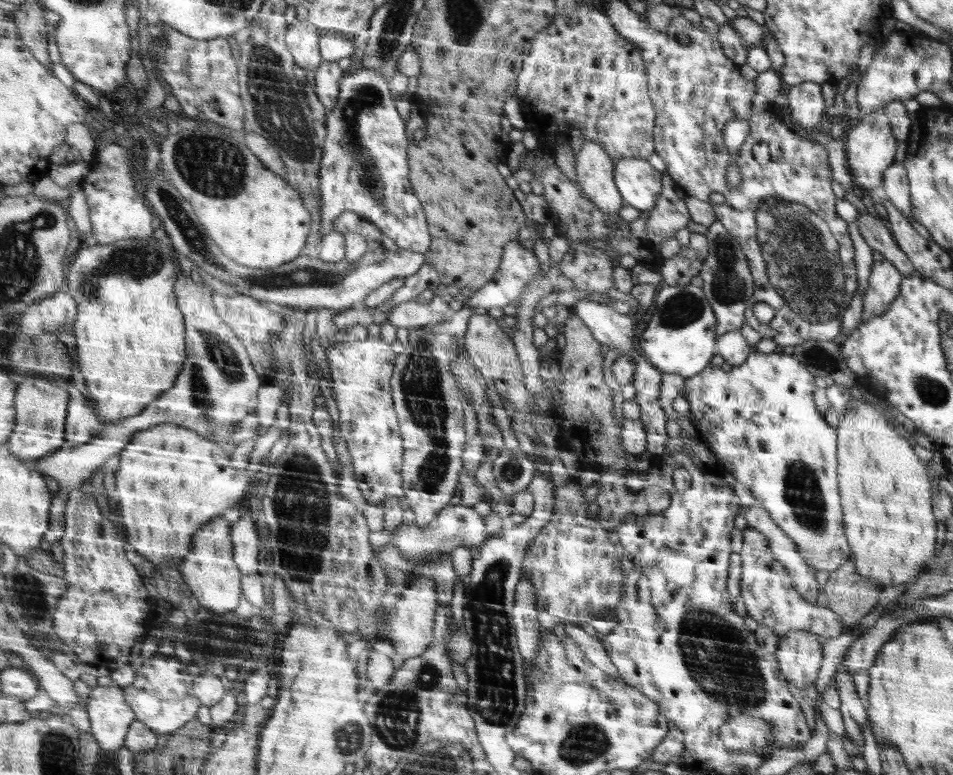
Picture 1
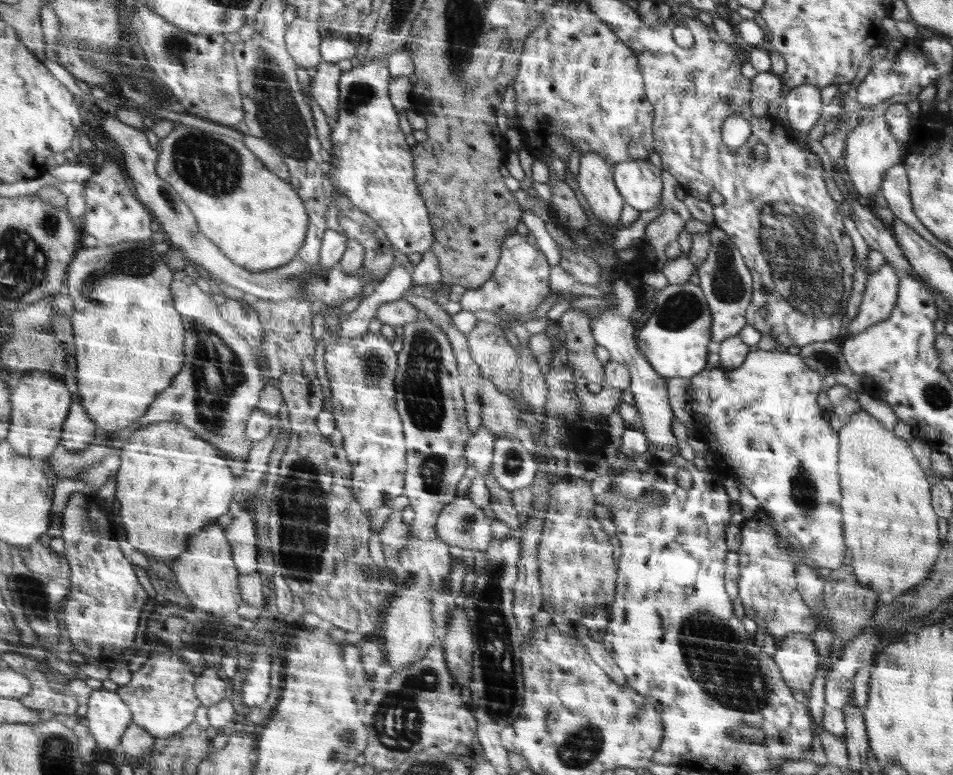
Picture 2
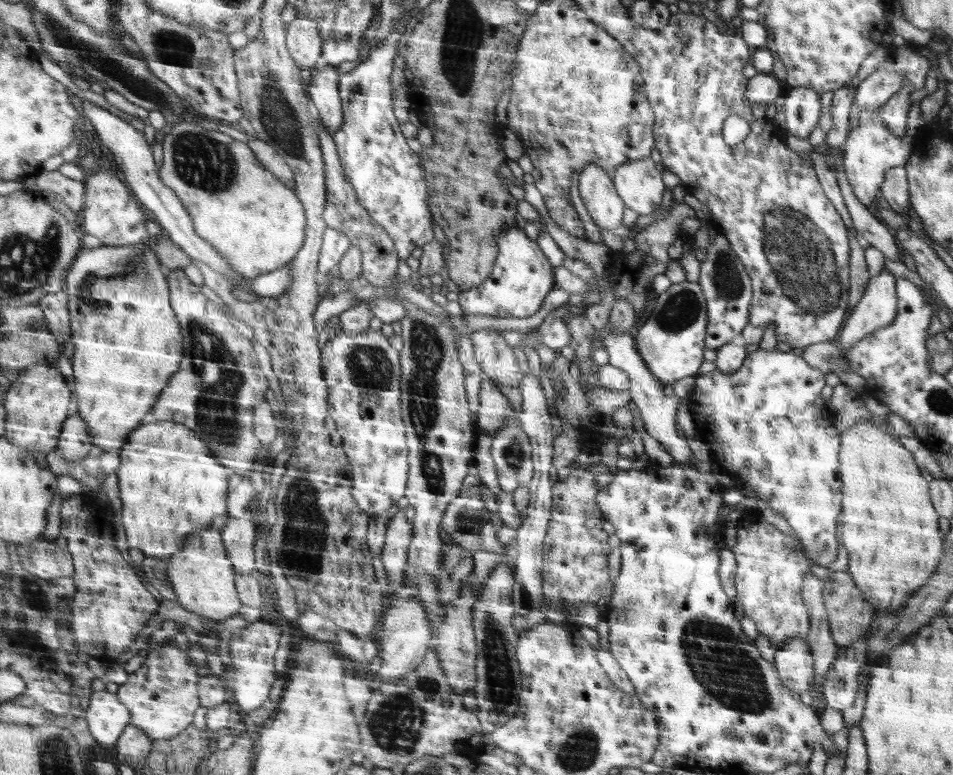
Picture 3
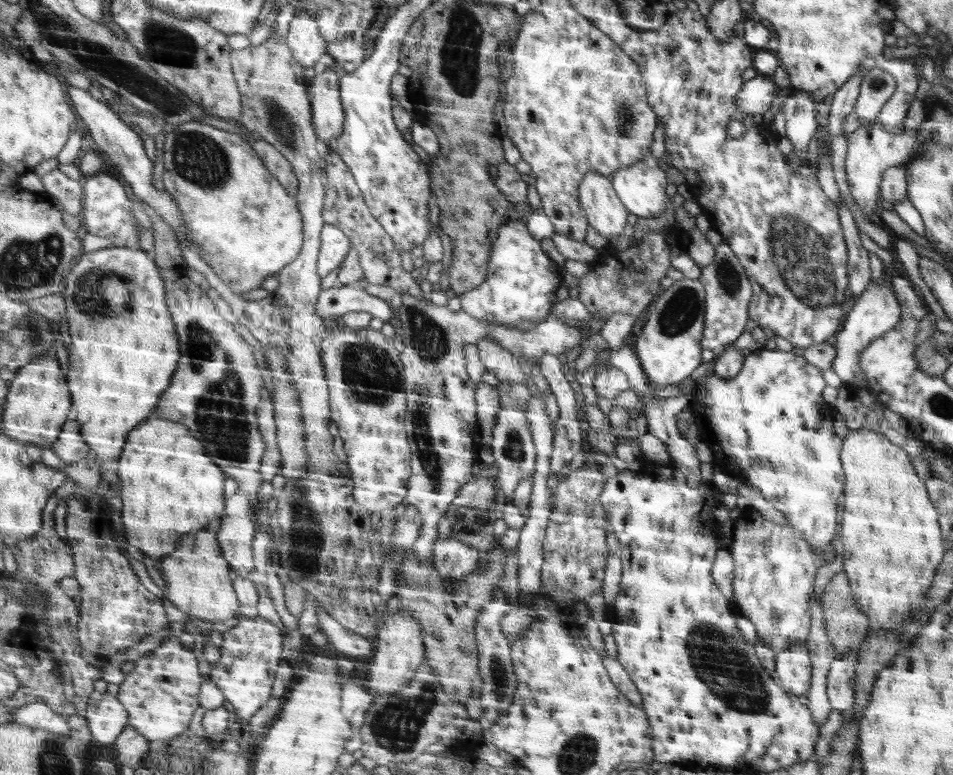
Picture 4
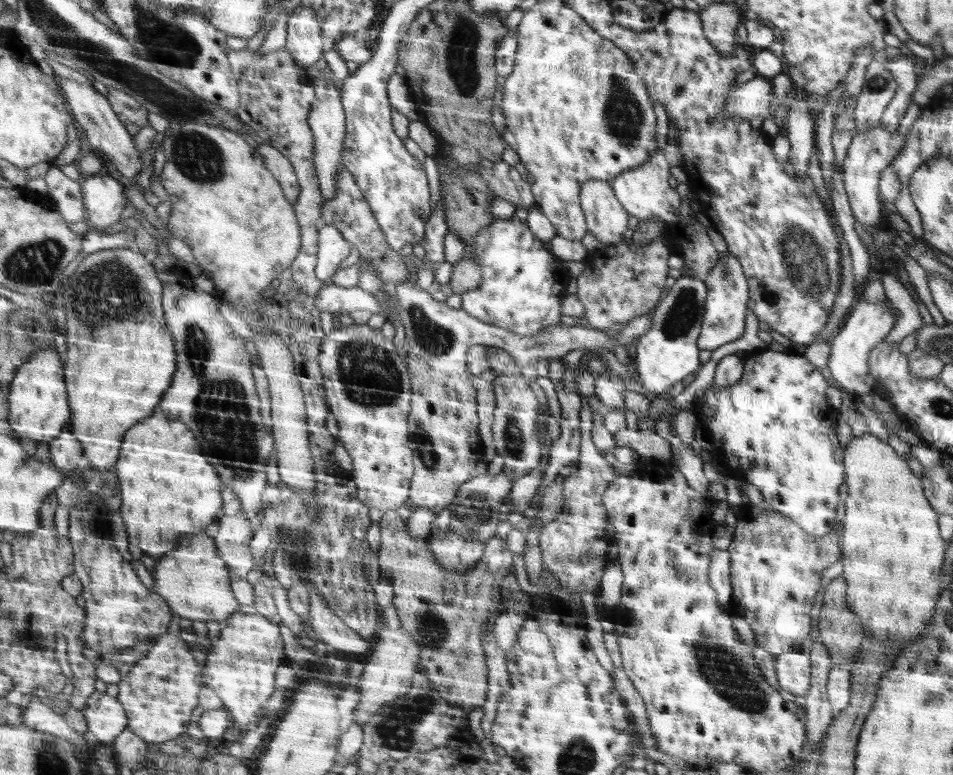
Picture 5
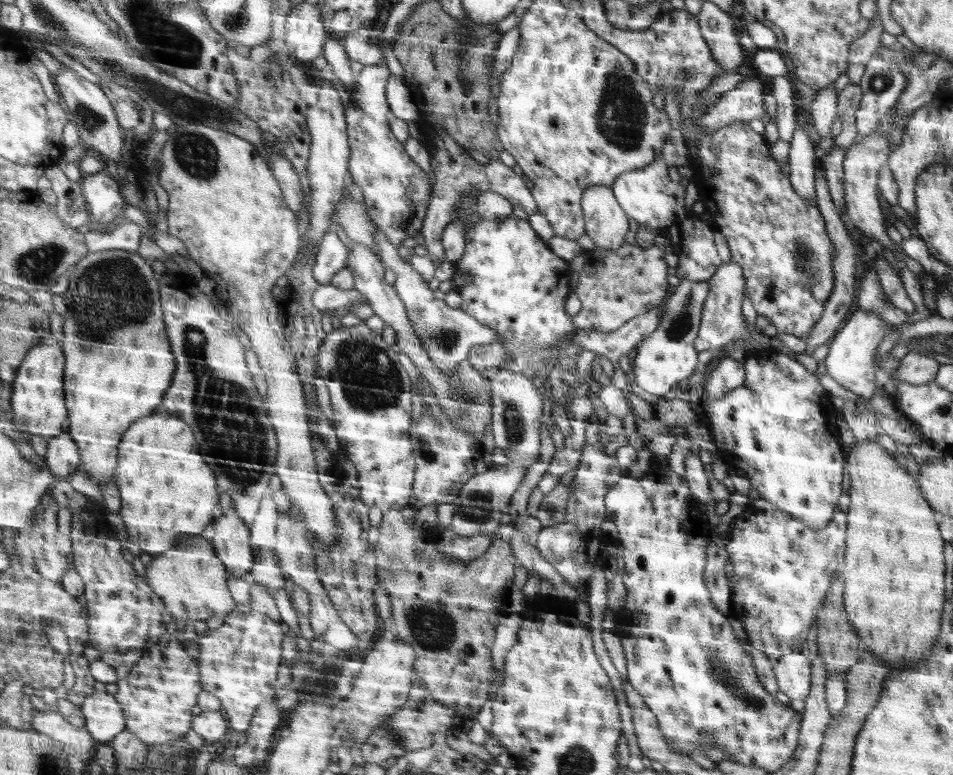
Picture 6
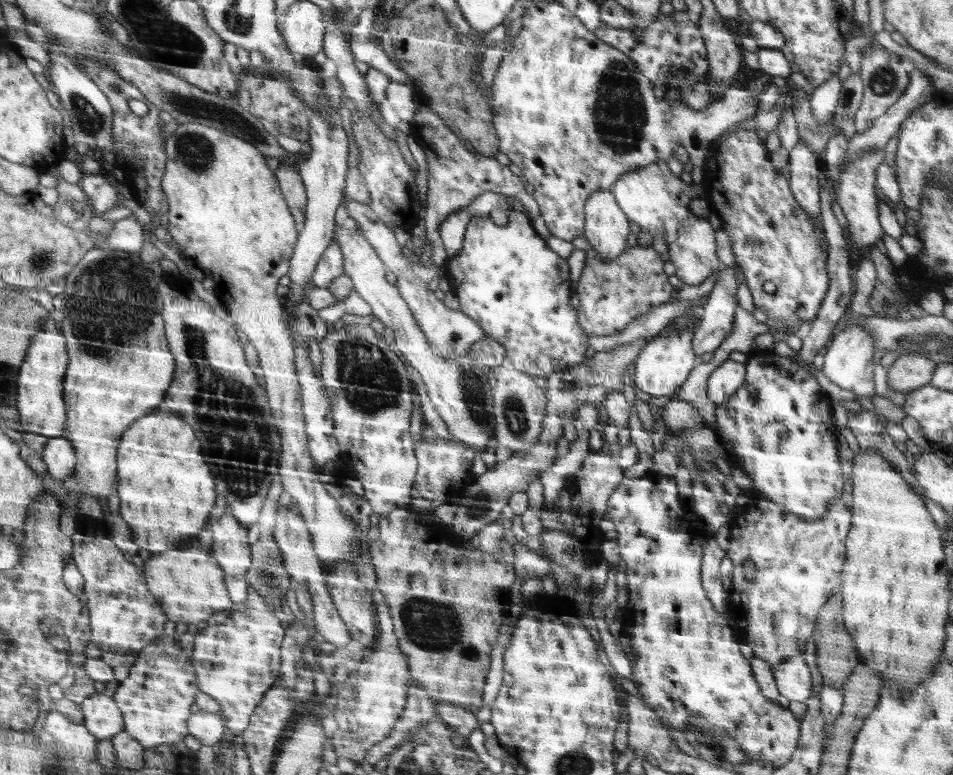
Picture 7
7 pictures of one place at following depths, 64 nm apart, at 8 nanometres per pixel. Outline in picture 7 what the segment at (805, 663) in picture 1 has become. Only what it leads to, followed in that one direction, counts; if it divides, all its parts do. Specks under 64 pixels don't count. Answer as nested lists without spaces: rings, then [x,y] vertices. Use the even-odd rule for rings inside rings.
[[[789,656],[771,668],[779,696],[787,698],[787,702],[801,702],[801,704],[809,700],[811,674],[801,656]]]

